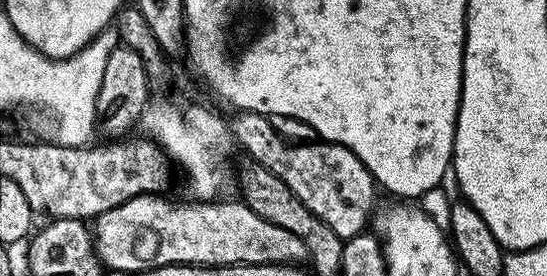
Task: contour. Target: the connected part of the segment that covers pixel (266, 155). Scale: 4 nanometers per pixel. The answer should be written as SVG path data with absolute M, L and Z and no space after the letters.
M239 112L234 117L229 122L231 134L241 150L247 153L246 157L269 168L269 172L281 179L289 192L293 192L293 196L313 212L313 216L329 224L329 228L345 240L368 229L376 209L377 183L362 160L349 148L322 140L299 142L294 146L275 131L276 123L268 115Z

